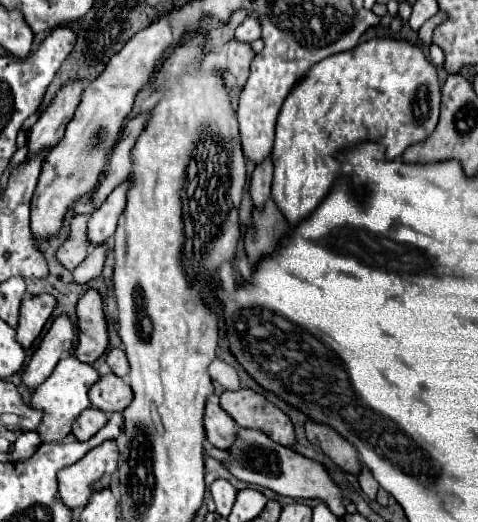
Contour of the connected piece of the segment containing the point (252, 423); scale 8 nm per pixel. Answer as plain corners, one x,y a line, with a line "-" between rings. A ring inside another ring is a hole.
253,389
225,391
221,395
221,407
235,419
239,427
257,429
285,447
295,443
291,419

